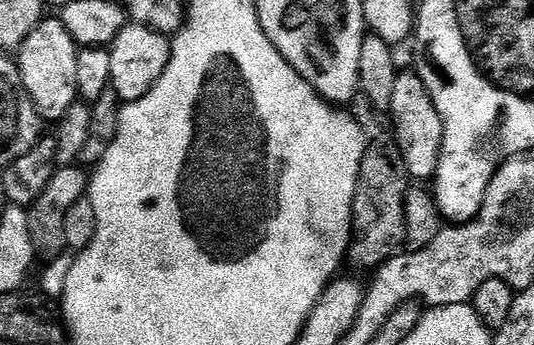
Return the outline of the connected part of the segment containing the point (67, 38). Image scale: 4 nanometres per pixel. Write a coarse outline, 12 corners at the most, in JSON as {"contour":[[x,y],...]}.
{"contour":[[43,17],[16,54],[38,117],[56,124],[79,101],[80,47]]}

